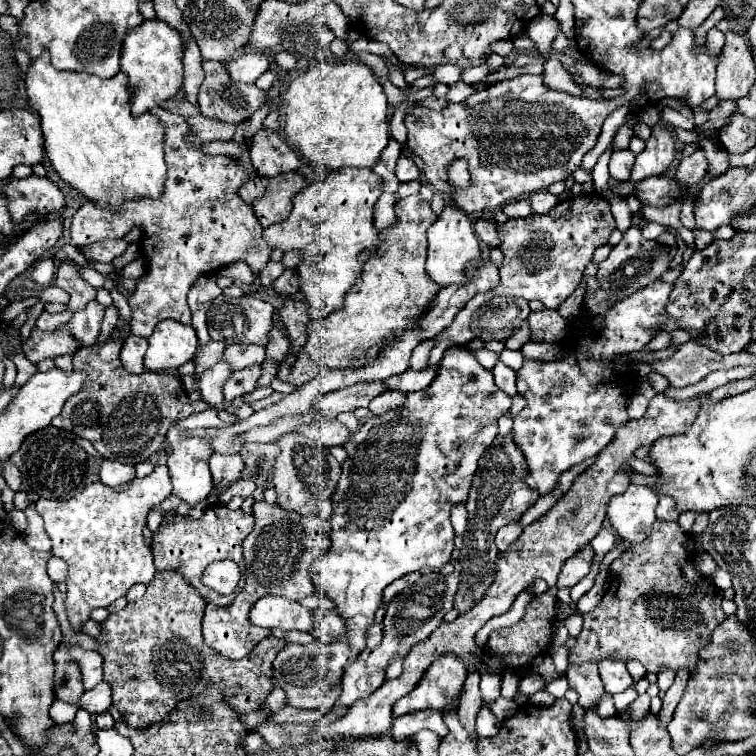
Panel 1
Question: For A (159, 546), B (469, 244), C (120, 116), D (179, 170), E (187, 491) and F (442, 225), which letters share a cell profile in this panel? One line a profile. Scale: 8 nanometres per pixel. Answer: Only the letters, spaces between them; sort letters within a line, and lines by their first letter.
A
B F
C
D
E

